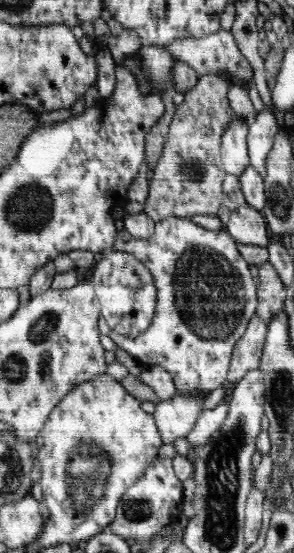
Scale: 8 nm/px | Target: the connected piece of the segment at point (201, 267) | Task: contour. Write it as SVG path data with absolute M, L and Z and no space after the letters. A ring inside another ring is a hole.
M172 216L155 222L155 230L147 239L132 237L124 242L118 238L113 250L128 252L146 265L157 288L157 302L153 321L138 336L124 337L114 332L103 319L98 322L101 334L131 354L143 369L163 368L172 377L180 395L194 395L202 391L207 396L221 384L225 385L234 347L246 332L257 309L257 284L250 275L250 264L236 247L236 241L224 230L208 230L189 218Z

